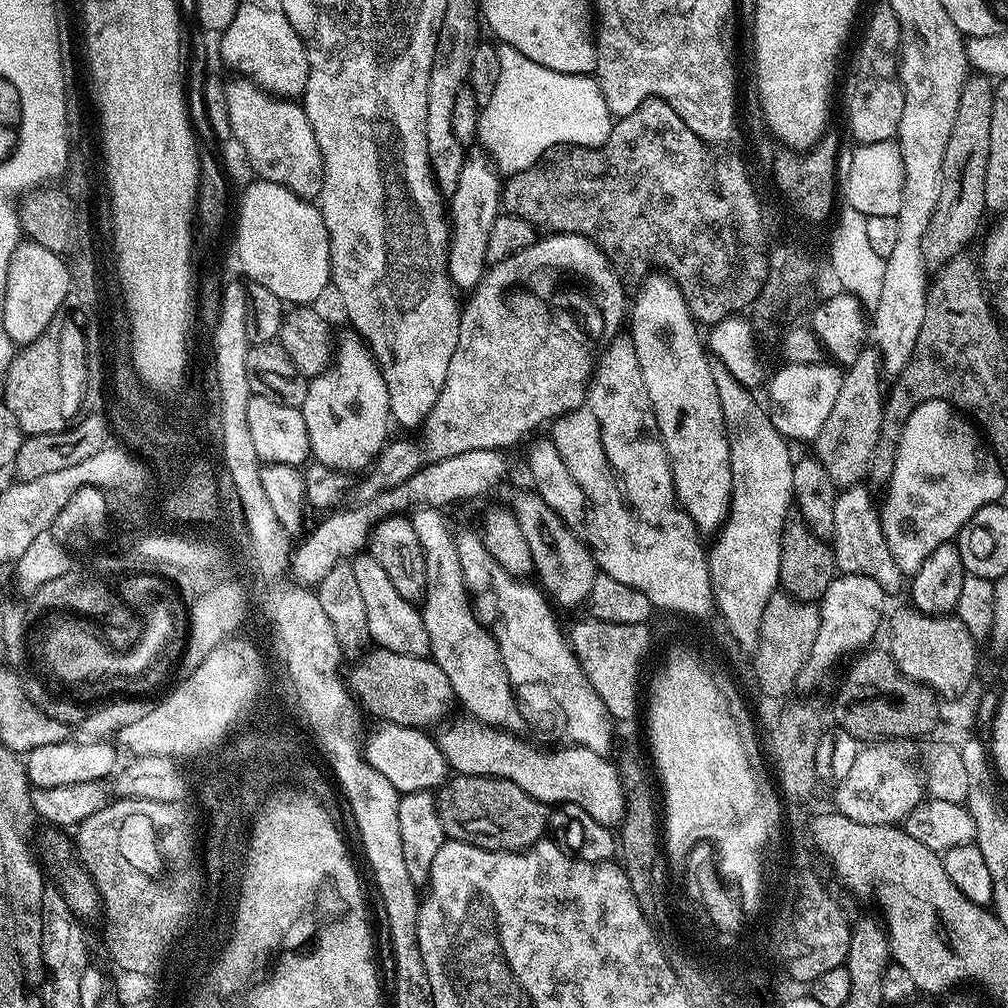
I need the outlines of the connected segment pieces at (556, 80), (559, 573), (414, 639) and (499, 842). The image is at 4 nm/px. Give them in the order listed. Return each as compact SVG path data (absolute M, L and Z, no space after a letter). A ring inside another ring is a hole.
M504 46L498 51L498 63L502 66L502 74L498 74L498 86L494 86L494 98L483 105L480 113L479 143L493 161L506 156L510 162L509 169L523 168L535 156L555 148L557 144L571 144L577 148L597 148L604 144L612 132L614 117L606 106L599 83L591 75L575 76L562 74L558 70L550 70L546 66L538 66L538 62L530 62L526 54Z
M528 490L525 496L520 496L514 503L514 511L518 518L518 526L522 526L522 534L526 534L526 542L532 551L532 566L535 575L540 575L538 584L541 589L557 605L561 604L564 608L572 608L575 604L583 605L590 594L590 586L594 586L594 578L598 574L596 561L590 551L589 545L583 544L576 537L577 533L558 518L558 514L554 514L554 510L550 510L550 506L546 506L546 502L542 502L542 498L536 495L535 491Z
M357 554L351 557L350 563L359 591L362 593L366 610L367 635L372 636L371 643L377 648L385 648L394 654L428 656L427 632L426 626L423 625L421 609L398 594L397 587L390 582L390 577L385 570L382 570L381 563L376 562L369 554Z
M497 776L451 777L436 796L436 809L442 818L445 837L464 840L495 852L523 852L545 839L549 805L536 800L514 782Z

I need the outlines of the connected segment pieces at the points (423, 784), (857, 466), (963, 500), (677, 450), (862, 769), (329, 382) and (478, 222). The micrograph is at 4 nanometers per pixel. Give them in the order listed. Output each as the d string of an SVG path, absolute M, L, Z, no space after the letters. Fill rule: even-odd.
M379 721L377 725L368 736L365 735L362 753L368 764L385 775L395 789L401 794L429 791L443 783L442 776L446 773L444 755L429 733L423 729L403 727L388 721Z
M865 346L858 358L847 365L838 398L835 399L821 432L815 438L814 454L823 462L826 472L838 486L859 484L867 477L870 454L874 454L874 442L878 442L886 399L886 388L885 385L880 385L880 376L882 377L882 357L875 347Z
M927 400L927 402L918 405L912 412L910 418L904 423L902 438L899 440L899 446L896 448L894 470L891 472L891 478L886 486L888 496L884 500L883 506L879 509L879 518L881 530L885 536L885 540L893 554L899 568L903 575L911 576L916 573L922 562L926 560L942 544L947 544L953 541L961 529L964 528L965 523L977 512L982 506L986 504L999 503L1003 498L1006 490L1006 476L1005 471L1000 467L999 461L995 455L985 446L977 427L957 409L945 400Z
M649 274L644 277L639 288L636 301L630 304L630 339L638 354L638 366L642 366L642 379L646 382L646 394L650 394L656 420L676 420L680 423L656 424L659 431L662 428L681 428L677 436L672 436L672 432L668 432L668 436L660 436L670 462L676 499L680 501L684 513L693 520L696 512L692 512L692 508L704 508L704 500L712 500L712 496L716 496L716 504L720 504L720 517L725 521L731 506L731 456L728 432L720 426L724 420L718 389L714 384L713 361L706 351L702 332L699 332L701 329L686 306L686 298L671 276ZM687 424L716 424L717 428L687 428Z
M883 740L880 743L869 743L867 746L861 747L858 758L854 758L854 766L850 770L850 774L846 774L846 778L838 785L835 785L836 792L835 807L846 818L850 818L854 822L862 822L863 824L891 824L899 825L907 820L912 811L926 800L926 776L916 765L916 760L912 757L911 743L897 742L896 740Z
M349 334L341 344L339 341L335 364L308 380L302 411L315 463L324 464L337 474L360 474L379 456L389 439L390 398L382 370L359 336Z
M469 151L464 158L458 188L450 198L450 239L448 241L448 279L457 289L472 290L483 278L489 263L488 243L491 227L502 212L502 176L483 151Z

